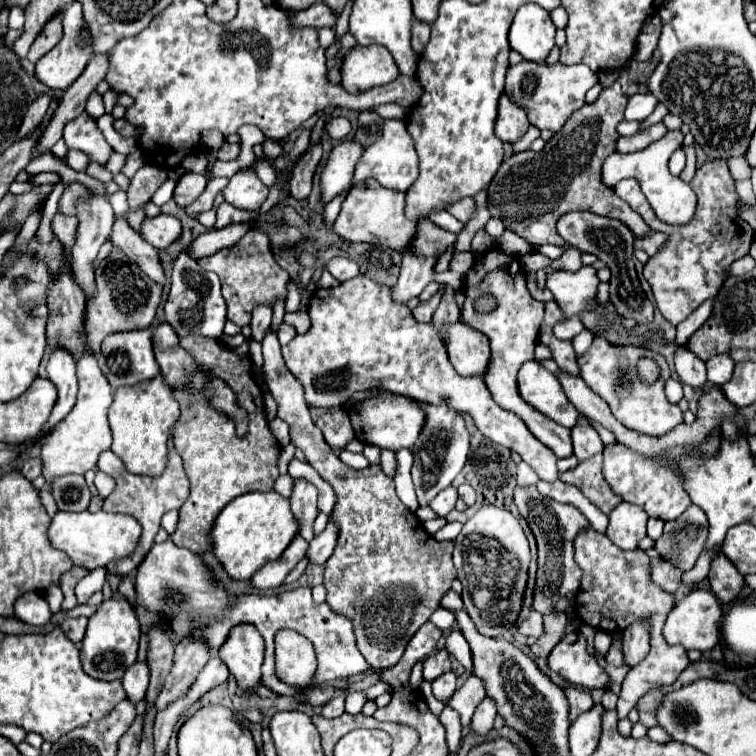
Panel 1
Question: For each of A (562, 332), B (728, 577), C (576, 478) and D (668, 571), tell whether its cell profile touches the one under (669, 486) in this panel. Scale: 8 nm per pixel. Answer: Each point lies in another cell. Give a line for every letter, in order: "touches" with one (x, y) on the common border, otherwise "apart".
A: apart
B: apart
C: touches (606, 481)
D: apart

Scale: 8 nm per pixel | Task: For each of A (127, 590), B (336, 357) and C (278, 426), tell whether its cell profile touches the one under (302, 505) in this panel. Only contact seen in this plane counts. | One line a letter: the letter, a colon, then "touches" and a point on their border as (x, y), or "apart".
A: apart
B: apart
C: apart

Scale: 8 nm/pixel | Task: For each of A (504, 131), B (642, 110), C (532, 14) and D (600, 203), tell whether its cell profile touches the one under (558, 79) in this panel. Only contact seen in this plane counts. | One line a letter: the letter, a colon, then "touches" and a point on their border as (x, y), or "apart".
A: touches (518, 107)
B: apart
C: touches (533, 60)
D: touches (568, 117)

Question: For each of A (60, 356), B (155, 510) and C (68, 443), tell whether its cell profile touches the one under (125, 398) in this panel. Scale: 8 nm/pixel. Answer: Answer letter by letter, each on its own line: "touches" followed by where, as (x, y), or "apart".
A: apart
B: touches (143, 473)
C: touches (107, 419)

